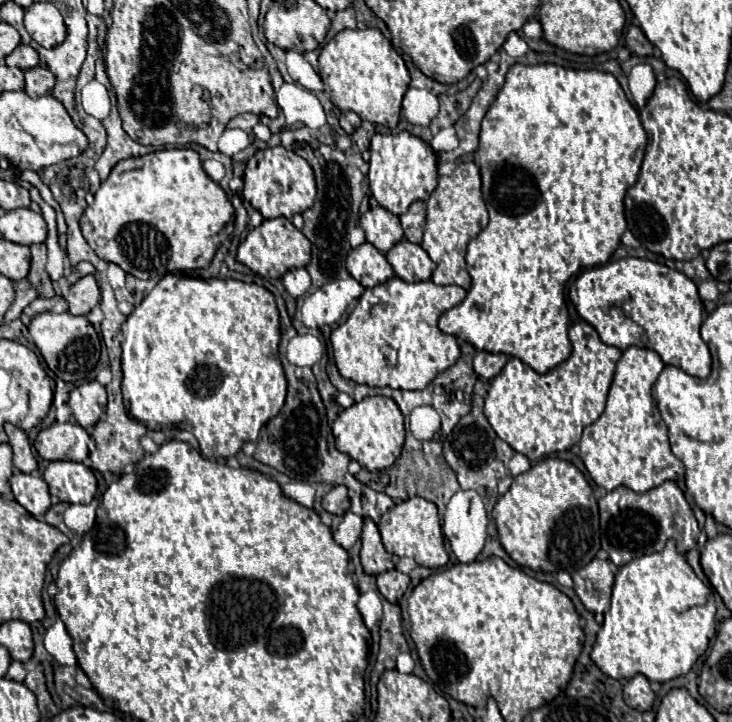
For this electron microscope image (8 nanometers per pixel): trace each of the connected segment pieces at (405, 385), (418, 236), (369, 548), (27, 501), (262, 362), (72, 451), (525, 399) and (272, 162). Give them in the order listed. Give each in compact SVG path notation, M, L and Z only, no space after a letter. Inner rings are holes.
M398 277L366 289L358 299L354 311L344 325L338 325L332 335L334 361L344 379L354 383L364 383L370 387L390 387L390 389L424 389L440 371L448 369L460 357L458 341L454 335L446 335L438 329L438 317L464 301L466 291L458 285L434 285L432 281L406 283Z
M424 201L412 203L408 213L400 217L400 223L404 227L404 237L410 243L420 243L424 233L424 223L426 223L426 203Z
M364 519L364 527L362 527L362 567L364 573L368 575L378 575L384 571L392 571L394 563L392 557L386 553L384 543L380 539L380 533L374 525L372 519Z
M16 471L10 477L10 487L14 493L14 499L36 519L44 519L44 513L50 507L50 493L48 485L38 475L28 475Z
M168 273L128 315L122 325L122 396L125 409L148 429L186 423L206 457L234 457L246 441L256 441L260 429L280 413L287 380L278 359L280 315L274 295L236 279L194 279Z
M52 423L38 433L34 447L48 461L84 461L90 453L88 443L90 435L78 423Z
M588 323L572 325L568 335L574 349L562 365L546 375L538 375L520 359L512 357L492 381L484 401L484 415L496 435L530 461L566 451L580 441L582 429L594 423L604 411L616 363L622 355L620 349L604 345Z
M284 147L260 149L246 163L242 195L256 211L262 213L264 219L292 219L296 213L304 213L306 209L310 209L314 203L316 183L312 167L294 151L288 151Z

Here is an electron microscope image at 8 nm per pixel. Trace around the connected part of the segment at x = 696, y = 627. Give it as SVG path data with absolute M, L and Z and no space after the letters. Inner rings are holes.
M670 539L660 553L642 555L622 565L612 587L612 603L590 653L612 679L644 675L648 681L670 681L686 675L716 635L712 591L696 577Z

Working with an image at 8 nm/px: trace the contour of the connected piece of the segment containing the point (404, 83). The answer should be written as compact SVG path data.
M348 29L348 31L340 31L340 35L336 35L332 41L328 41L318 57L318 73L328 93L330 93L330 101L342 109L342 111L354 111L356 115L360 115L364 121L376 123L376 125L384 125L394 129L400 121L400 107L402 107L402 99L404 93L408 89L410 83L410 73L404 65L404 59L396 53L396 49L392 47L392 43L380 33L380 29Z

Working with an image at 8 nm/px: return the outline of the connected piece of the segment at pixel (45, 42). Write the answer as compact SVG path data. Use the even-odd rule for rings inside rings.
M32 3L24 17L26 31L42 47L54 47L64 41L66 25L60 11L52 3Z

